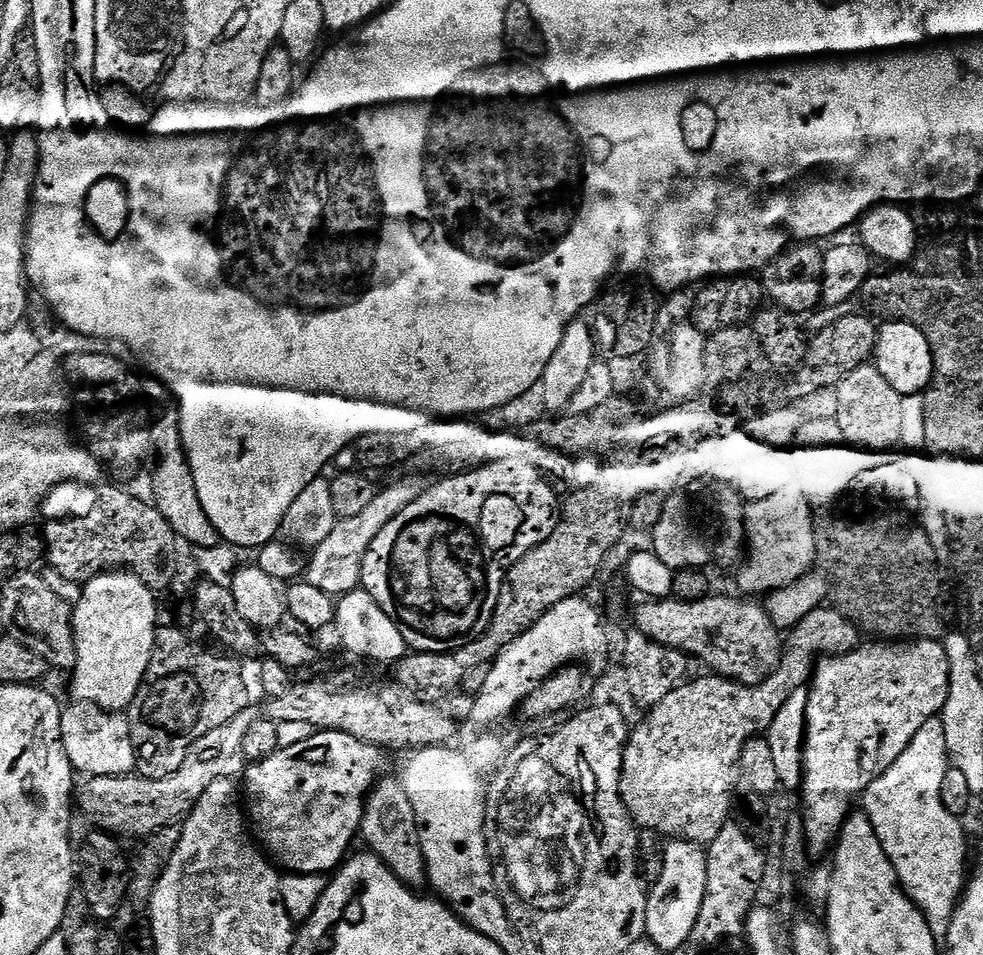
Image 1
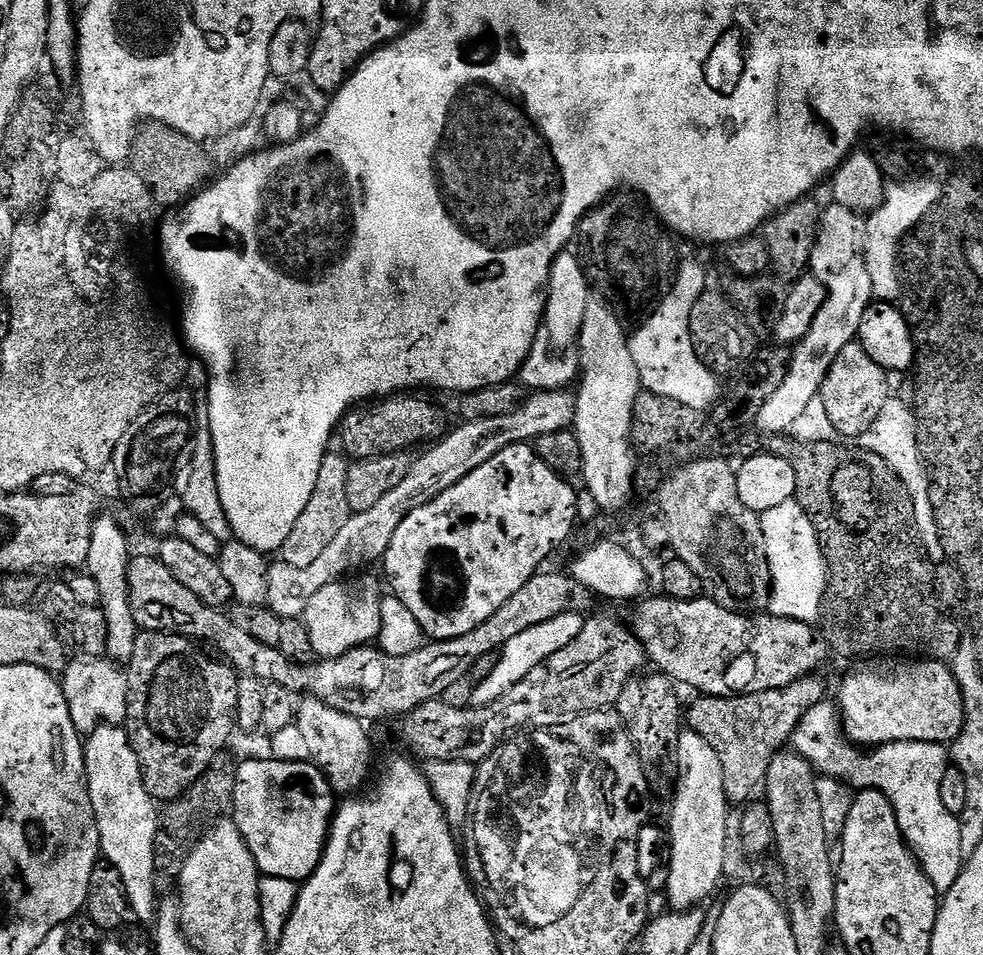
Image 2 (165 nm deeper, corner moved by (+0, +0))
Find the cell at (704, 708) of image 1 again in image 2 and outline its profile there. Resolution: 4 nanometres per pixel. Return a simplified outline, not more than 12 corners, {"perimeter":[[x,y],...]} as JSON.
{"perimeter":[[819,675],[742,696],[706,696],[686,724],[722,762],[729,805],[761,791]]}

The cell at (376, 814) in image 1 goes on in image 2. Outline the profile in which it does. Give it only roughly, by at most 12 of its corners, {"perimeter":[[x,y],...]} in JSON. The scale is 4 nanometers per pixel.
{"perimeter":[[305,695],[294,728],[333,793],[361,791],[365,721]]}

